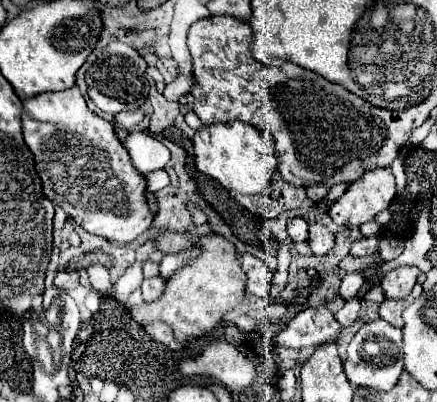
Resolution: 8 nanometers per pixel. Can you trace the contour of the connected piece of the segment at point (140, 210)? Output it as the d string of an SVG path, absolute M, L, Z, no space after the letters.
M76 85L64 93L42 93L40 97L30 97L24 101L22 133L26 145L34 155L36 173L42 181L44 195L54 205L60 205L66 215L72 217L82 229L120 243L130 243L150 229L154 213L146 203L146 179L134 169L130 155L116 137L112 123L86 107L86 101Z

